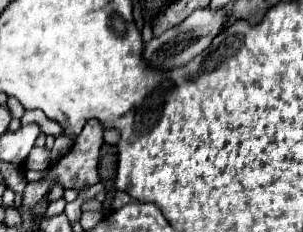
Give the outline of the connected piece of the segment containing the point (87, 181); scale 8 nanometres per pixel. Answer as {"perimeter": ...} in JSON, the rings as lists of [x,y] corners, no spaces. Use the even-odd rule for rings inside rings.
{"perimeter":[[[89,121],[81,135],[75,139],[73,147],[53,165],[47,169],[47,173],[43,175],[43,179],[39,181],[33,181],[33,183],[27,183],[25,191],[23,191],[23,207],[25,209],[33,209],[47,193],[53,185],[61,185],[63,189],[75,189],[75,191],[83,191],[83,189],[89,189],[93,185],[99,183],[99,173],[97,173],[97,165],[99,165],[99,151],[101,151],[101,145],[103,145],[103,127],[93,121]]]}

